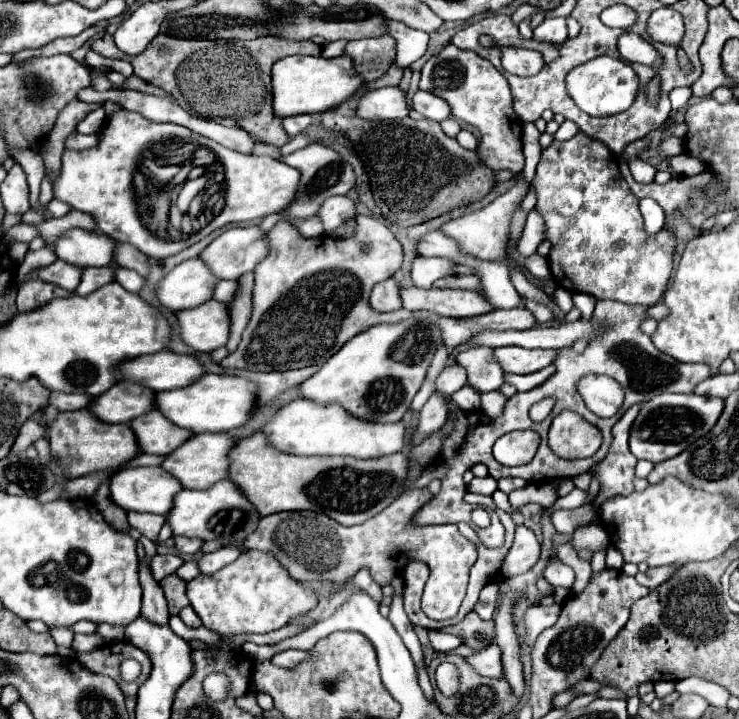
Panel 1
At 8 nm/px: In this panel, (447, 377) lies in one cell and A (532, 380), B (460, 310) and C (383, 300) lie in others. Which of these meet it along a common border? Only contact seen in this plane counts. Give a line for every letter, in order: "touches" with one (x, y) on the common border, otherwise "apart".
A: apart
B: apart
C: apart

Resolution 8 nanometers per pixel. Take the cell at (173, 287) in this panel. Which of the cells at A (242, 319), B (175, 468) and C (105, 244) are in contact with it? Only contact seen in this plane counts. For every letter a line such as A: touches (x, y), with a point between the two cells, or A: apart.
A: apart
B: apart
C: apart

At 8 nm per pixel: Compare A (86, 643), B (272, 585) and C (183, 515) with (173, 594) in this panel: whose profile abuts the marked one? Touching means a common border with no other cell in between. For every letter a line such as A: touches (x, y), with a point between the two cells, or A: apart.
A: apart
B: touches (187, 594)
C: apart

